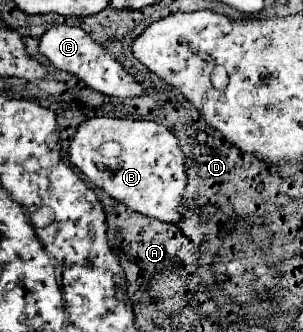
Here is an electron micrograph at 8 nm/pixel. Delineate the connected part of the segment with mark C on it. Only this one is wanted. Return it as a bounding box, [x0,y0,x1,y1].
[39,26,145,98]

